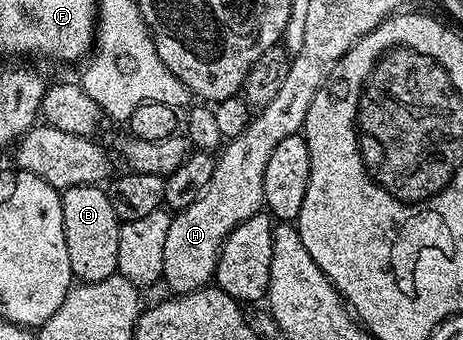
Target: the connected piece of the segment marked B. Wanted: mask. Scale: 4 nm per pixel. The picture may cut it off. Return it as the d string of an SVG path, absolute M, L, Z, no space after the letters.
M94 184L73 186L62 189L63 201L61 202L61 218L65 226L65 246L69 246L69 266L71 275L78 283L92 284L105 282L105 278L116 275L119 270L117 262L117 246L119 245L119 229L121 221L113 210L113 202L108 198L102 187Z

